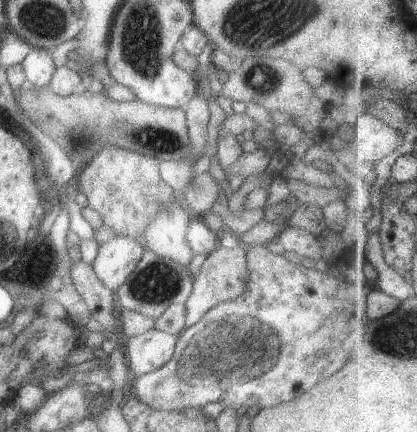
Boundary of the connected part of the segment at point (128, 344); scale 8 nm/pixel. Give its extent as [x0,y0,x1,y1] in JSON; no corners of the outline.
[122,328,176,376]

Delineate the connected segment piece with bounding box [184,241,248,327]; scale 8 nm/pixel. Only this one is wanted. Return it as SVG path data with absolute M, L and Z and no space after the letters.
M240 241L235 248L223 247L218 244L207 254L199 268L199 272L192 279L192 291L184 302L185 327L195 324L211 306L219 302L233 300L245 292L248 268L246 265L246 249Z

